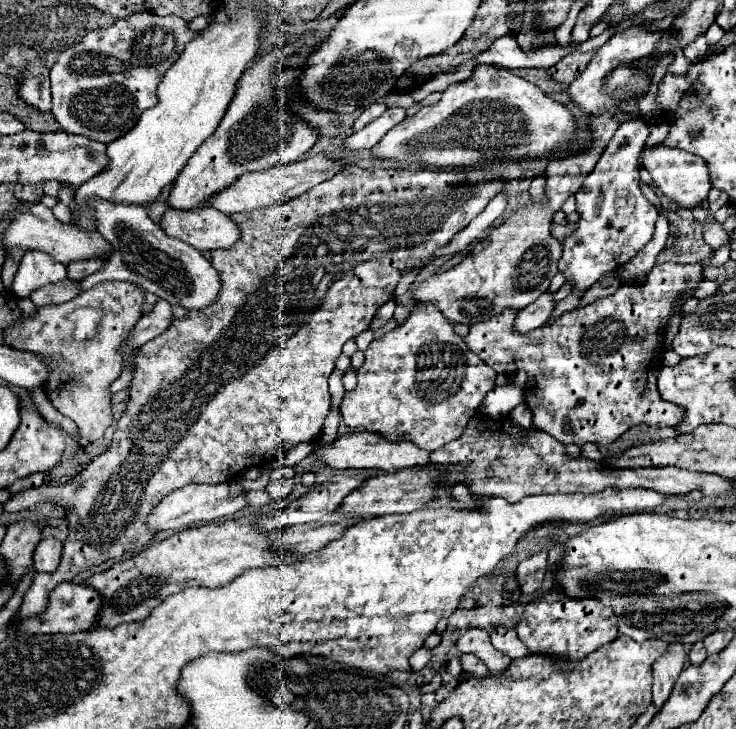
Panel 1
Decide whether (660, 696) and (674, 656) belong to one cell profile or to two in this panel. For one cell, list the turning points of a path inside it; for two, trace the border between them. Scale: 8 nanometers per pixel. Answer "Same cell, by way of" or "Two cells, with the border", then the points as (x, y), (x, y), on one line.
Same cell, by way of (664, 694), (665, 677)

